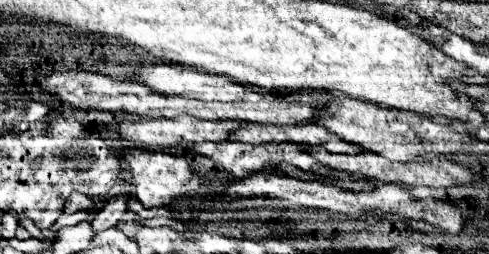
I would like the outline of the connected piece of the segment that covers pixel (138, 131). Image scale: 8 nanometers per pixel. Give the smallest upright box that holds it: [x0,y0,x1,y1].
[118,116,240,152]

